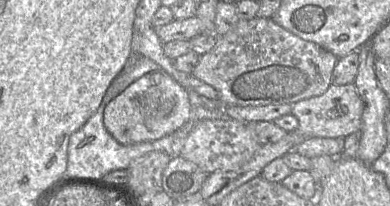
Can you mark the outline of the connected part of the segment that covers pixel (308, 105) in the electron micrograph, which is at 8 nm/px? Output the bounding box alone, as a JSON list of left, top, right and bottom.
[291,85,364,139]

